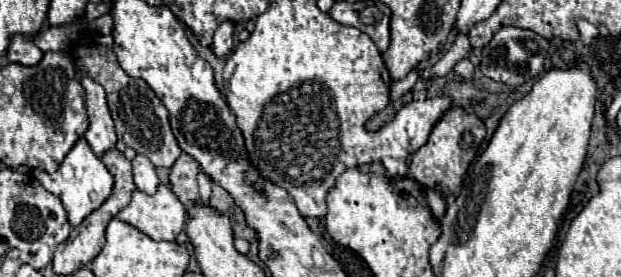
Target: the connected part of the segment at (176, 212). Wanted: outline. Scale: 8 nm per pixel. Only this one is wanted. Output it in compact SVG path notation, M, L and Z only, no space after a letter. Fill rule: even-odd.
M160 184L152 196L136 190L132 202L118 214L118 218L152 240L174 242L186 226L186 208L170 190L170 184Z

